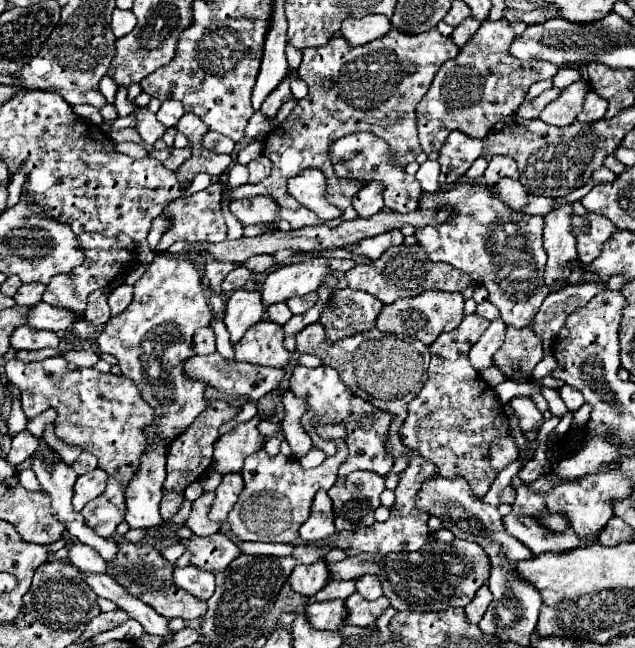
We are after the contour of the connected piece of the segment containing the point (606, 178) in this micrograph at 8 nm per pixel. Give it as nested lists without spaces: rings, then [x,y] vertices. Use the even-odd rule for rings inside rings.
[[[601,166],[598,170],[594,171],[590,180],[593,186],[595,186],[601,182],[612,182],[615,178],[616,175],[611,170],[605,166]]]

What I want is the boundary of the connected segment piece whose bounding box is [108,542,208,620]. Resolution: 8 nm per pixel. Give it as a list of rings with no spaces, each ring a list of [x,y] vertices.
[[[122,542],[120,554],[114,564],[108,564],[112,570],[112,576],[116,582],[120,582],[132,596],[138,600],[144,600],[148,606],[152,606],[156,612],[160,612],[166,618],[182,618],[182,620],[200,620],[204,618],[204,612],[208,612],[208,604],[204,600],[198,600],[196,596],[182,592],[172,582],[172,564],[160,558],[160,552],[148,544],[148,542]]]

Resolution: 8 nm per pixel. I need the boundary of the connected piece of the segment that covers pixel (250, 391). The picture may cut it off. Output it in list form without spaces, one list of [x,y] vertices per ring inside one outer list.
[[[218,352],[208,354],[208,356],[192,356],[192,358],[184,360],[182,368],[184,368],[184,374],[192,376],[194,380],[204,380],[208,386],[216,388],[218,394],[228,400],[240,398],[240,396],[248,396],[250,400],[260,400],[260,398],[268,396],[270,392],[274,392],[276,388],[280,388],[284,376],[286,376],[286,372],[280,368],[262,368],[262,366],[238,362],[238,360],[226,360]]]

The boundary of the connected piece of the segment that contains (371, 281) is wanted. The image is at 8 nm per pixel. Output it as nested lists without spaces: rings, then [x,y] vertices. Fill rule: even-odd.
[[[408,244],[392,246],[378,260],[370,262],[370,264],[356,264],[344,276],[346,276],[348,288],[370,292],[376,298],[380,298],[380,302],[384,302],[384,304],[392,304],[398,298],[418,296],[418,294],[428,292],[428,290],[458,292],[464,298],[472,298],[474,288],[476,288],[476,282],[468,274],[452,268],[450,264],[428,260],[428,256],[424,256],[424,250],[420,250],[418,244],[412,244],[412,246],[408,246]]]

